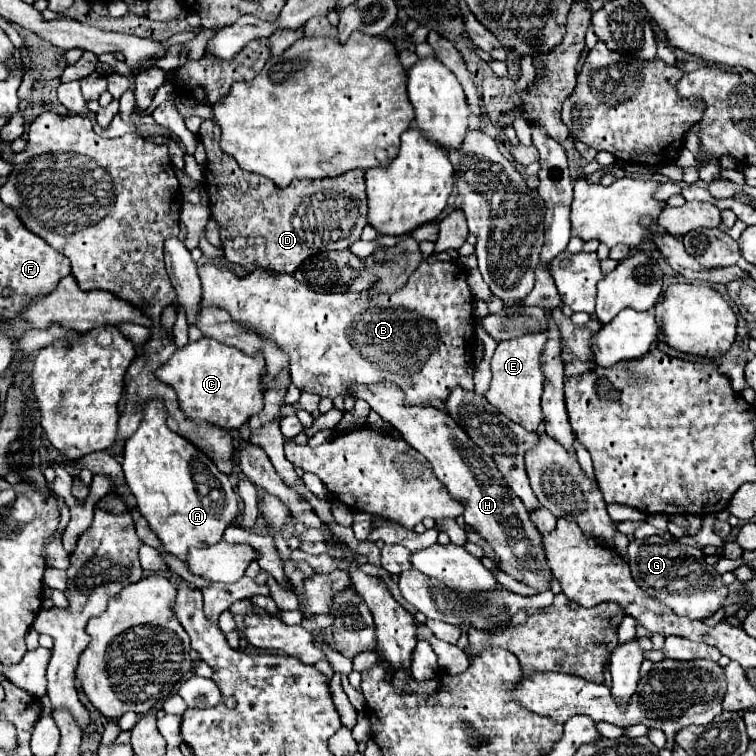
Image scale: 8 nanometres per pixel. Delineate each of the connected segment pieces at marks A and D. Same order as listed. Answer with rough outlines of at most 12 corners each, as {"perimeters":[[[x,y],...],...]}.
{"perimeters":[[[159,401],[121,465],[163,551],[187,561],[239,515],[229,479]],[[203,121],[203,185],[225,259],[295,273],[351,247],[365,171],[271,179],[239,169]]]}

